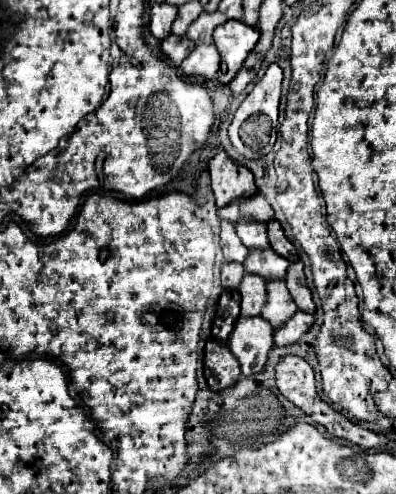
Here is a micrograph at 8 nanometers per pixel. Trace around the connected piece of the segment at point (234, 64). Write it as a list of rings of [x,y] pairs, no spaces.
[[[228,20],[226,24],[214,30],[214,44],[220,52],[220,70],[218,80],[228,84],[236,72],[242,68],[246,56],[252,52],[260,38],[256,26],[246,26],[242,20]]]

